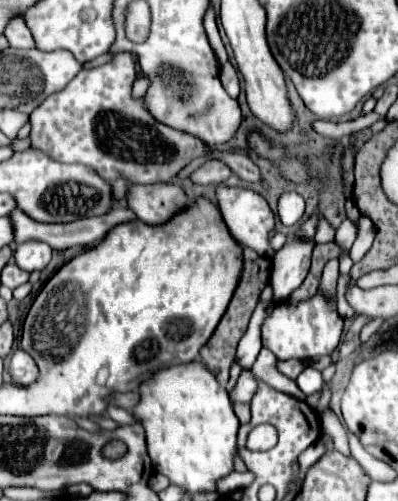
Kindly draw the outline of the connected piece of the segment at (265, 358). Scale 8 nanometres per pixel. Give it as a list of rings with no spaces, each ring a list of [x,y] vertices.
[[[261,349],[261,353],[259,353],[255,365],[251,367],[251,371],[253,371],[253,375],[255,375],[259,381],[267,383],[269,387],[275,387],[277,391],[287,393],[287,395],[293,395],[293,397],[297,397],[297,399],[305,399],[303,391],[297,387],[295,381],[289,379],[289,377],[285,377],[285,375],[277,369],[277,357],[275,357],[269,349]]]

